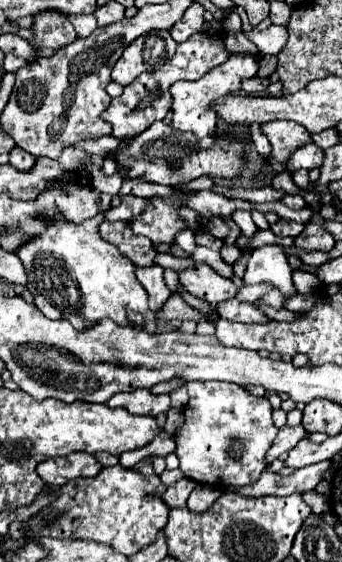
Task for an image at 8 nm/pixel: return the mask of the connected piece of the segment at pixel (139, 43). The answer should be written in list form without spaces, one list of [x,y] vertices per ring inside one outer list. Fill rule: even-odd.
[[[139,37],[135,43],[131,43],[131,45],[123,51],[121,59],[115,63],[113,73],[111,73],[111,77],[113,77],[115,83],[119,83],[119,85],[129,85],[129,83],[131,83],[133,79],[137,79],[141,73],[155,69],[155,67],[149,65],[149,63],[145,61],[145,57],[143,57],[145,41],[147,41],[147,37]]]

